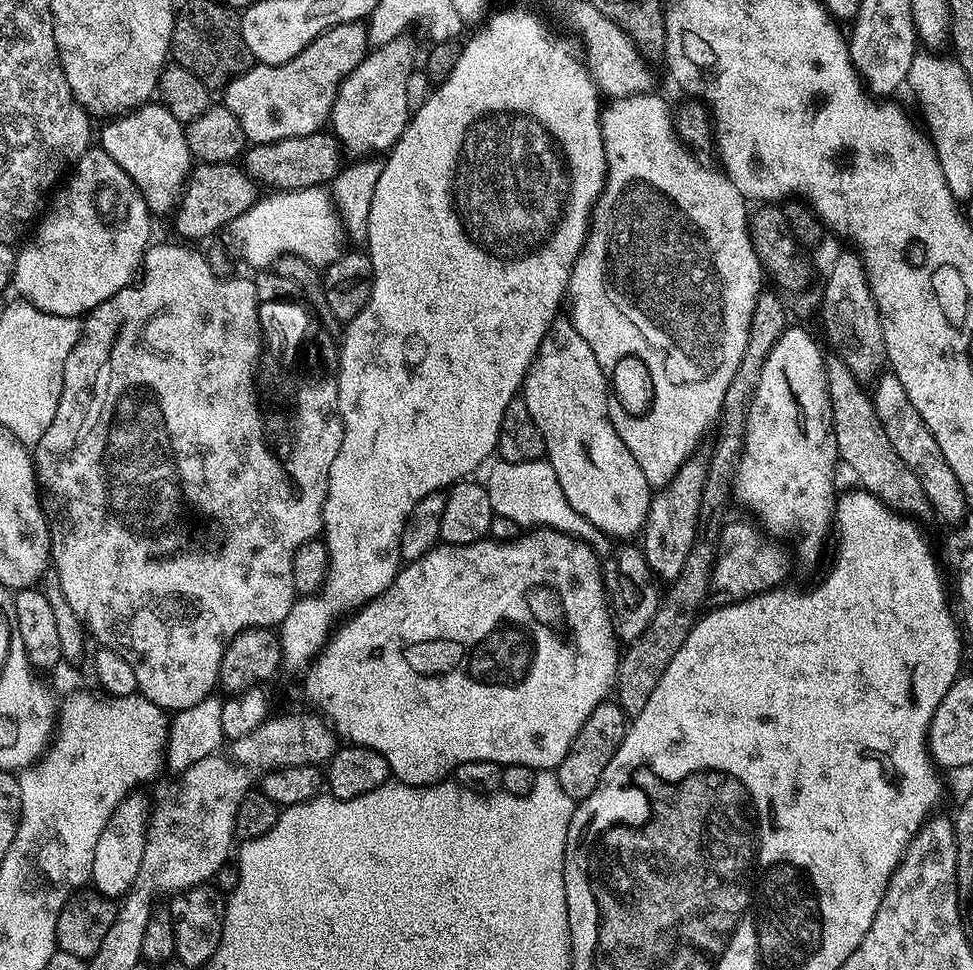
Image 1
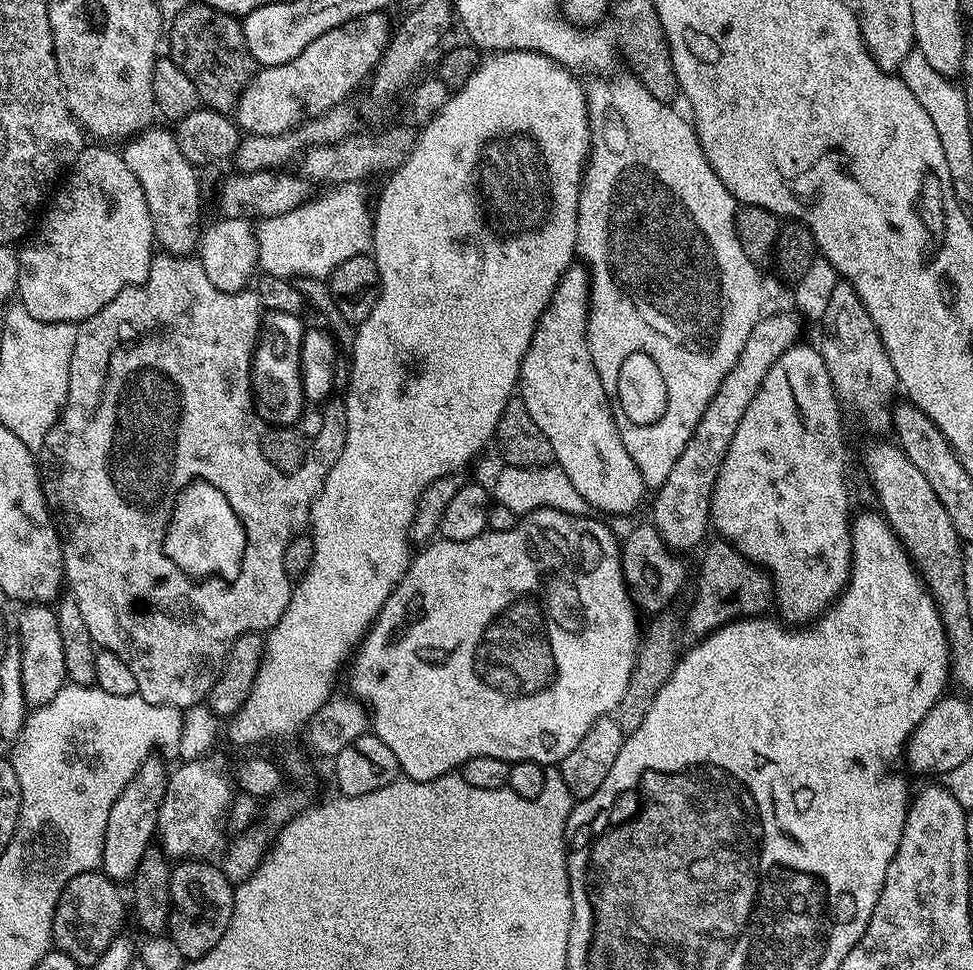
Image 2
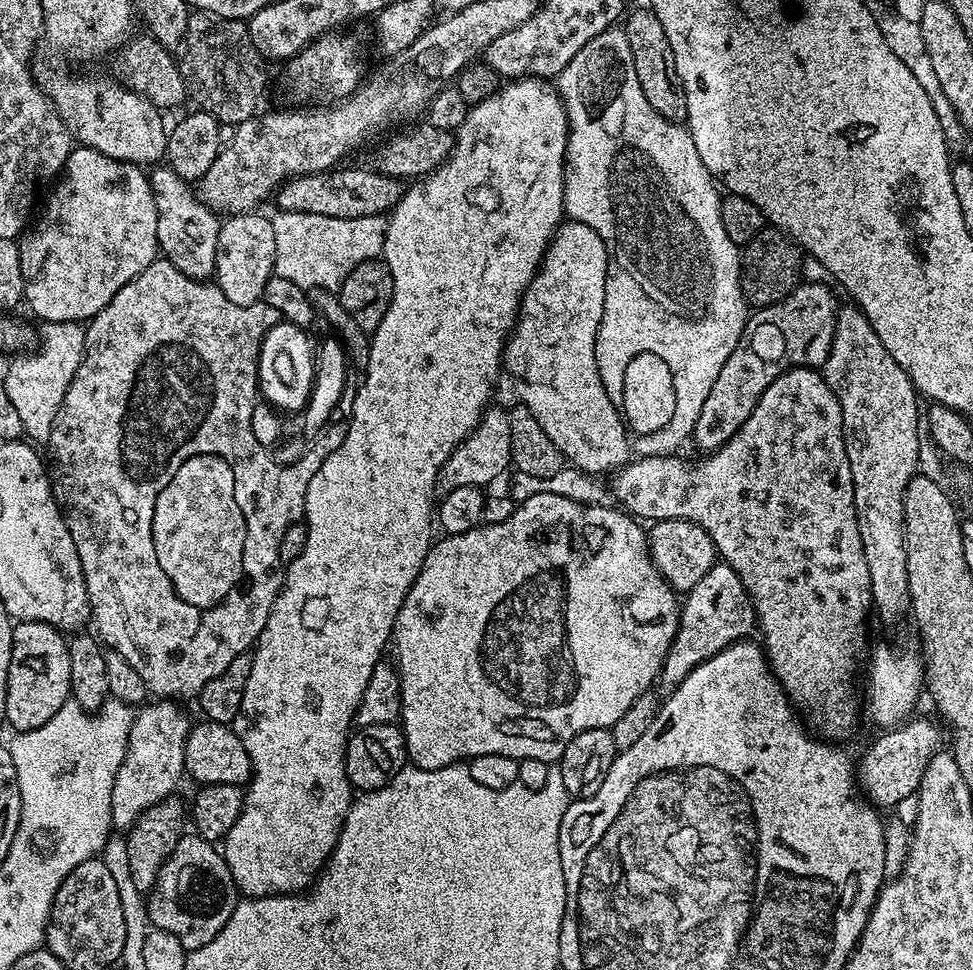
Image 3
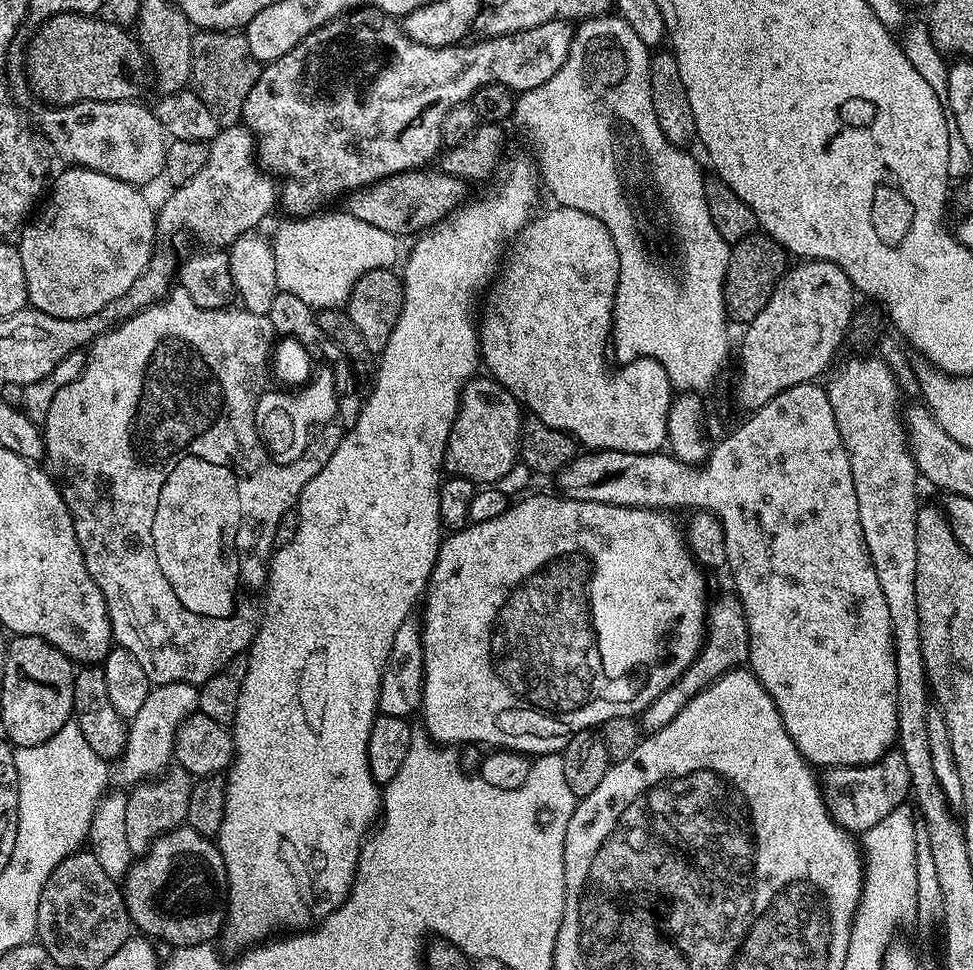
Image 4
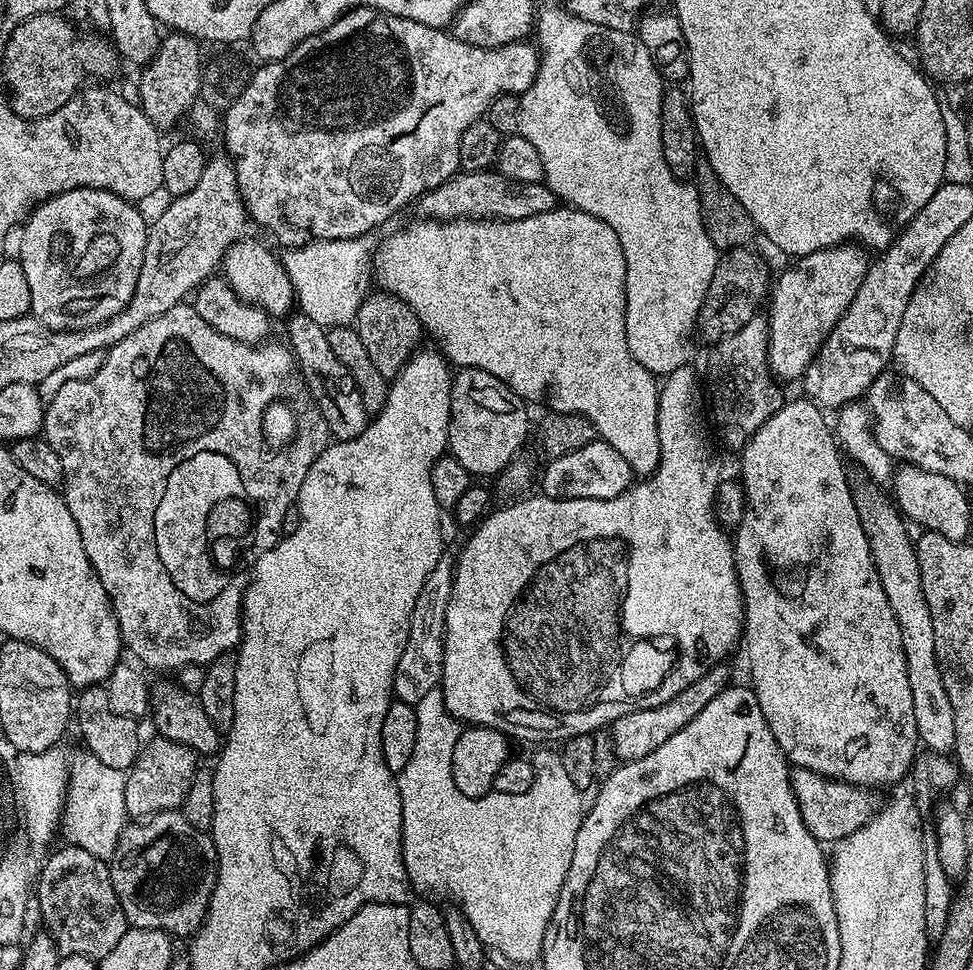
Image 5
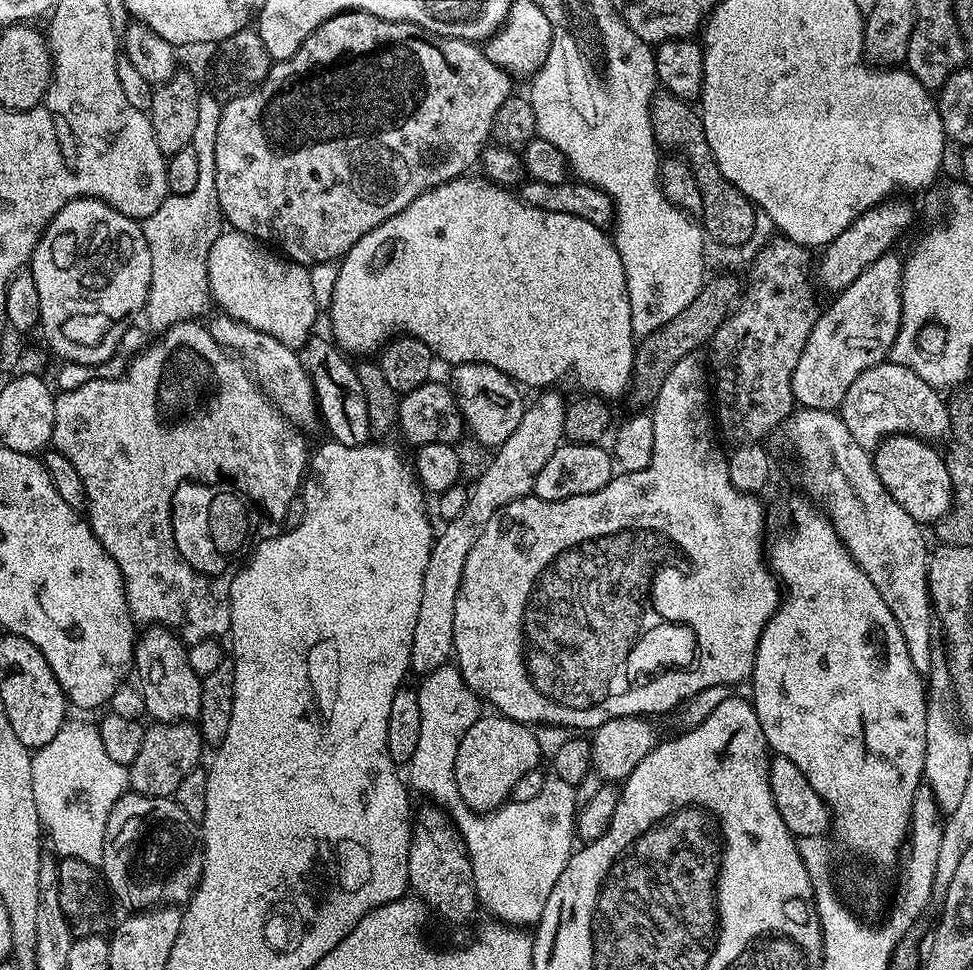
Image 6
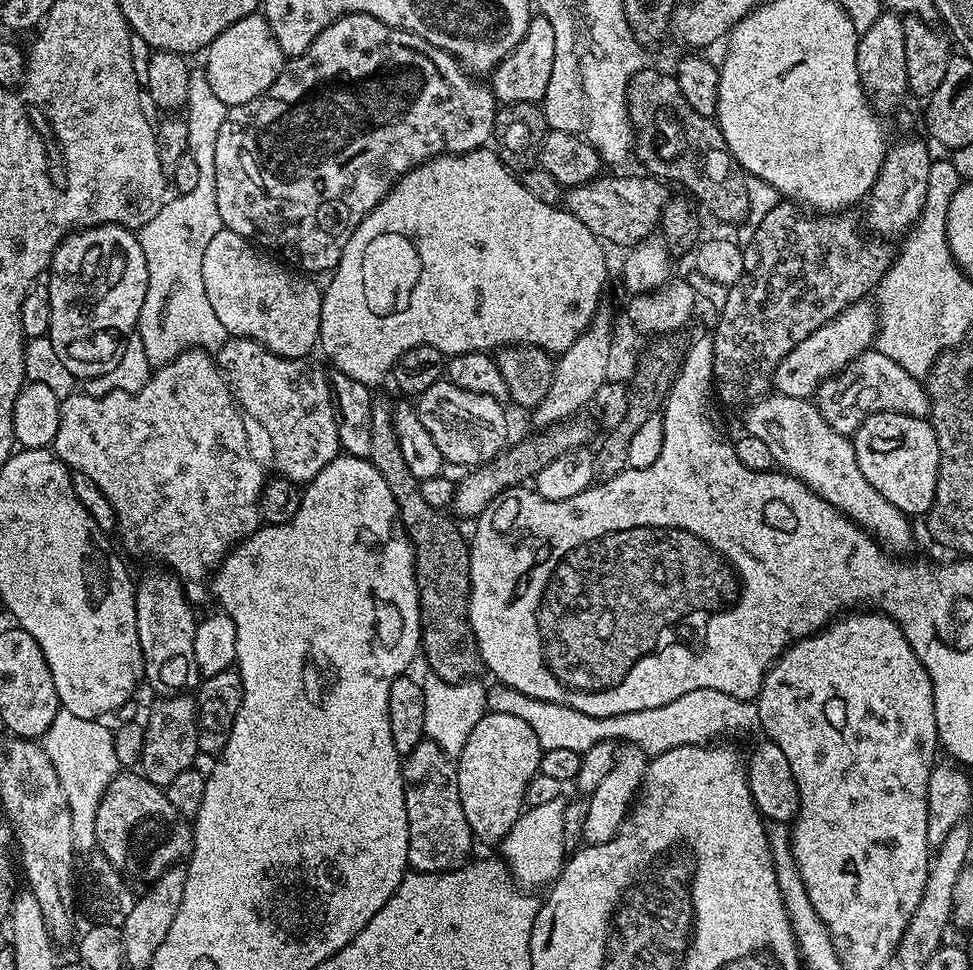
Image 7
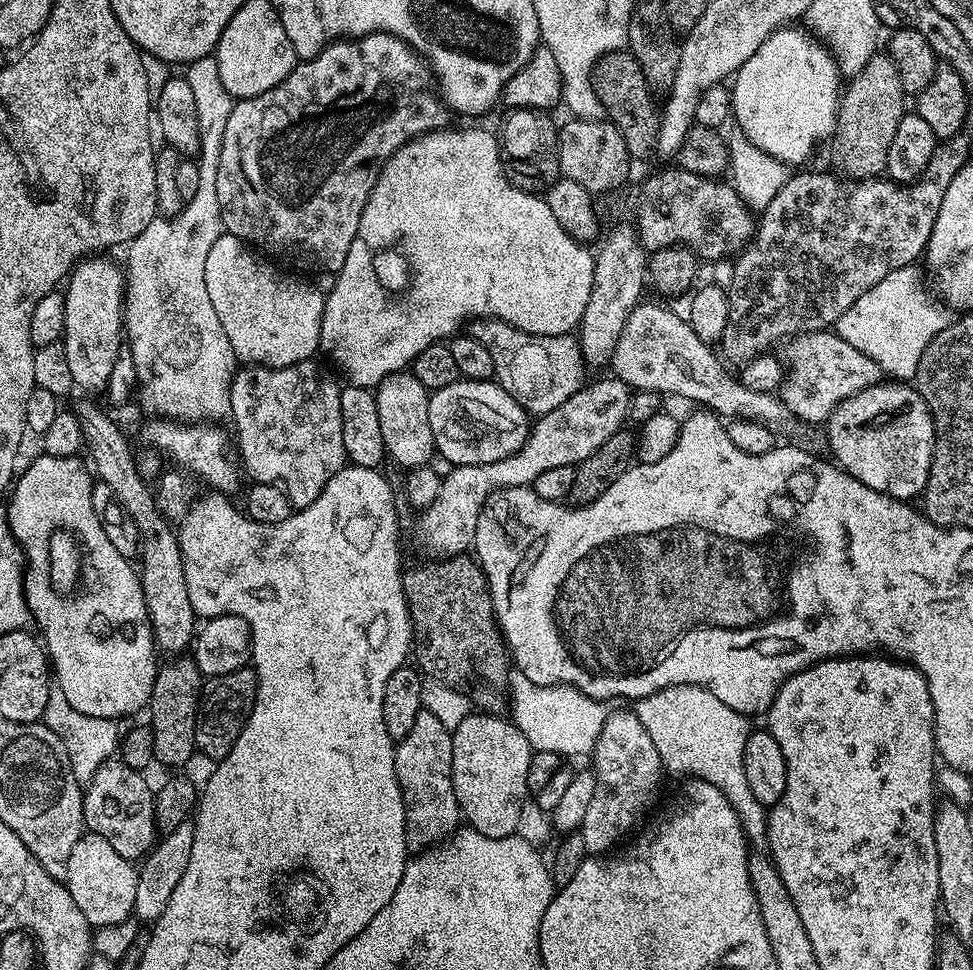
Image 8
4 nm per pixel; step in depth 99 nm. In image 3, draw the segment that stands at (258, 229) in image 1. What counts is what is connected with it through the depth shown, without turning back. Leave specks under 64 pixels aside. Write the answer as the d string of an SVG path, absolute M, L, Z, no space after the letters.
M277 211L271 217L275 239L275 275L294 282L294 286L339 289L340 284L362 262L377 259L384 250L384 235L388 221L383 215L360 218L330 218L326 214L302 214Z

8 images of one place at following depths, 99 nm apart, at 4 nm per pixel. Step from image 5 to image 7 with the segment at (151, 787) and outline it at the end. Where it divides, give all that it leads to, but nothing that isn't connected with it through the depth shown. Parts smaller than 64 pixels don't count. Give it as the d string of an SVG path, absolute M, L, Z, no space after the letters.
M191 695L165 696L155 702L157 704L149 712L147 709L146 719L143 721L144 745L138 768L151 784L167 789L168 784L174 782L178 774L182 774L182 770L197 763L200 726L196 719L196 701Z

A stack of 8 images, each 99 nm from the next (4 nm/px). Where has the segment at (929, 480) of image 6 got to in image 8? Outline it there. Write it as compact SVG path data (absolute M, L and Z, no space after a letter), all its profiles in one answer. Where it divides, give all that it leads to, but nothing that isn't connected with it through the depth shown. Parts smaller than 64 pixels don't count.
M881 382L846 398L828 415L827 428L831 459L855 480L905 502L923 493L936 431L926 402L911 383Z

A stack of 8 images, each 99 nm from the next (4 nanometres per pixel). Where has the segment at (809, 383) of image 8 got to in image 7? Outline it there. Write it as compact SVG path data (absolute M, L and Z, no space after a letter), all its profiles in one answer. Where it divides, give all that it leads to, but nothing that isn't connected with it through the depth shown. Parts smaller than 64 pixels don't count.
M875 350L863 352L851 360L840 375L825 380L815 394L814 403L832 429L847 437L875 412L904 412L907 416L922 417L930 412L925 385L917 377L906 374L894 358L886 358L886 354Z

